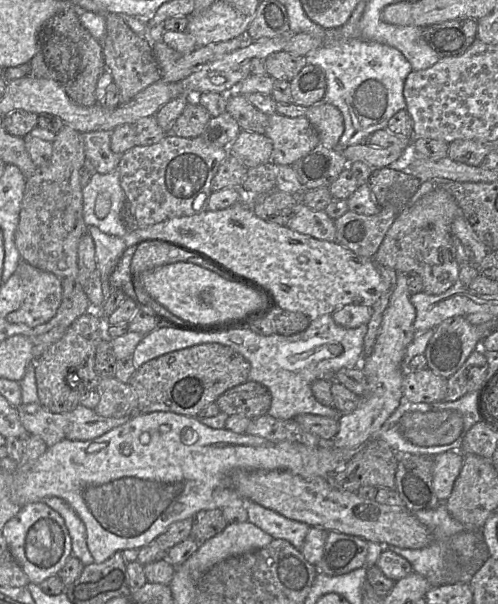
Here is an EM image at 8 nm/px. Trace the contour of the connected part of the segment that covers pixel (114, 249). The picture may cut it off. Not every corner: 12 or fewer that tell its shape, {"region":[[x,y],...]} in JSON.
{"region":[[88,227],[104,297],[127,249],[120,237]]}

